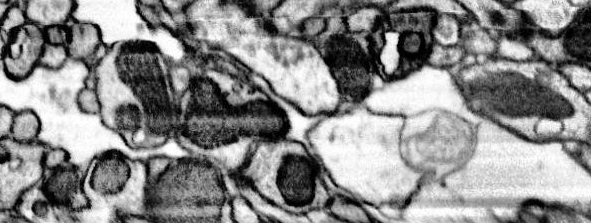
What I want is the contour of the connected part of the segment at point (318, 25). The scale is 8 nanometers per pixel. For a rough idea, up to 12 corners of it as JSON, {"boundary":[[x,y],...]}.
{"boundary":[[323,17],[303,23],[303,37],[313,39],[325,29]]}

